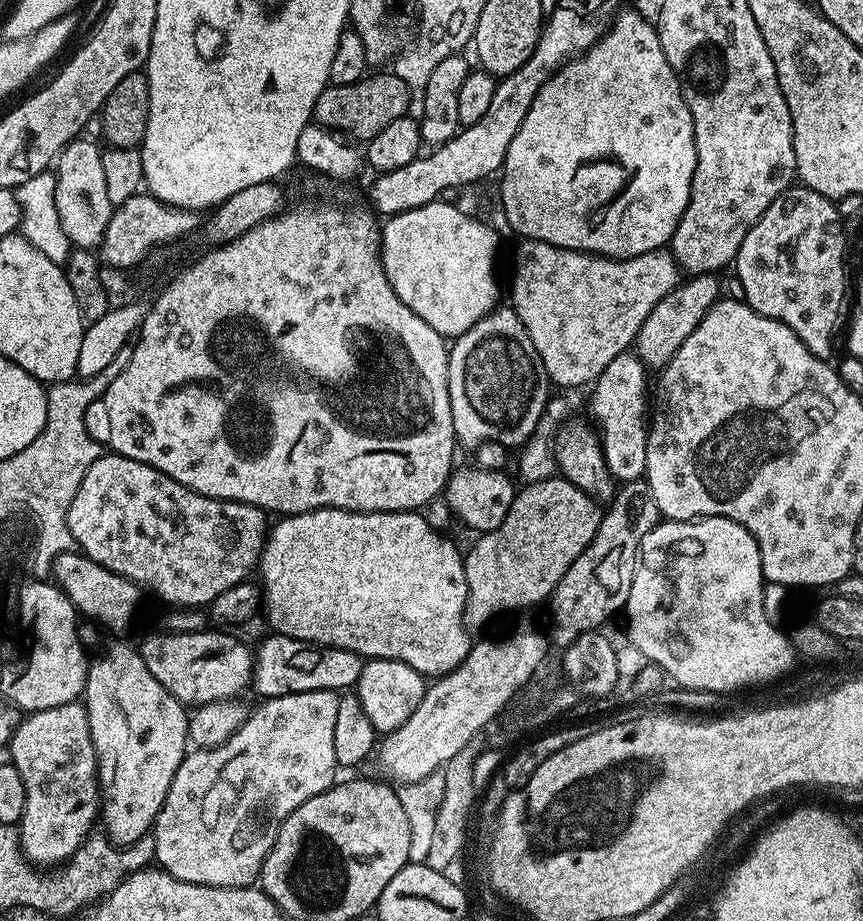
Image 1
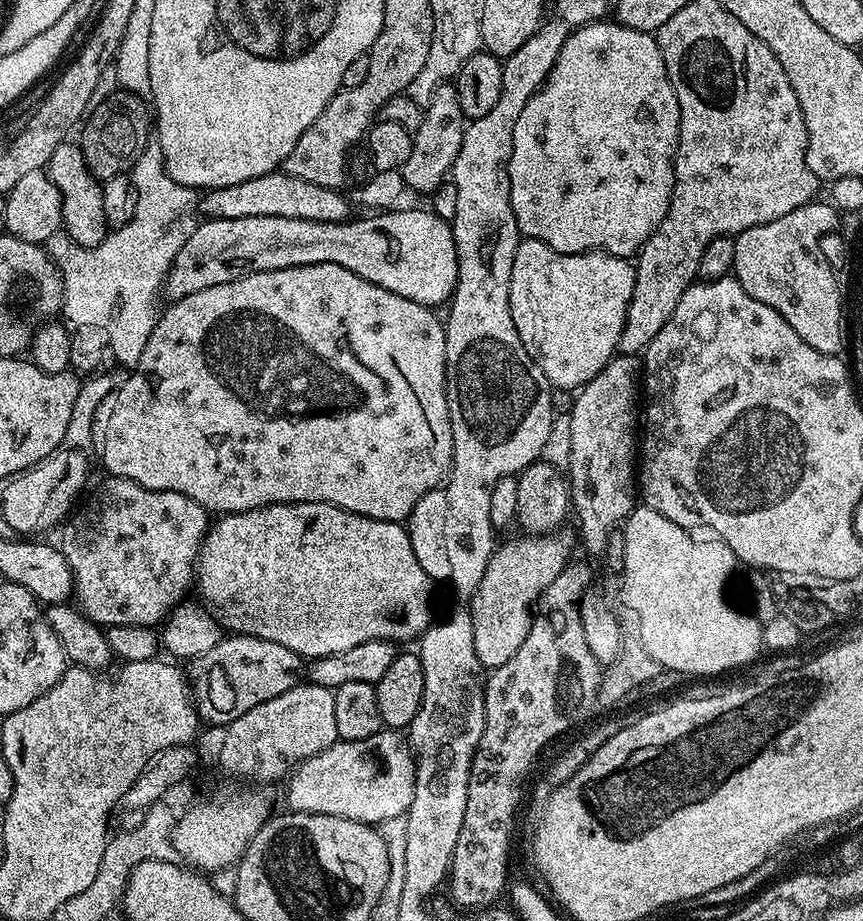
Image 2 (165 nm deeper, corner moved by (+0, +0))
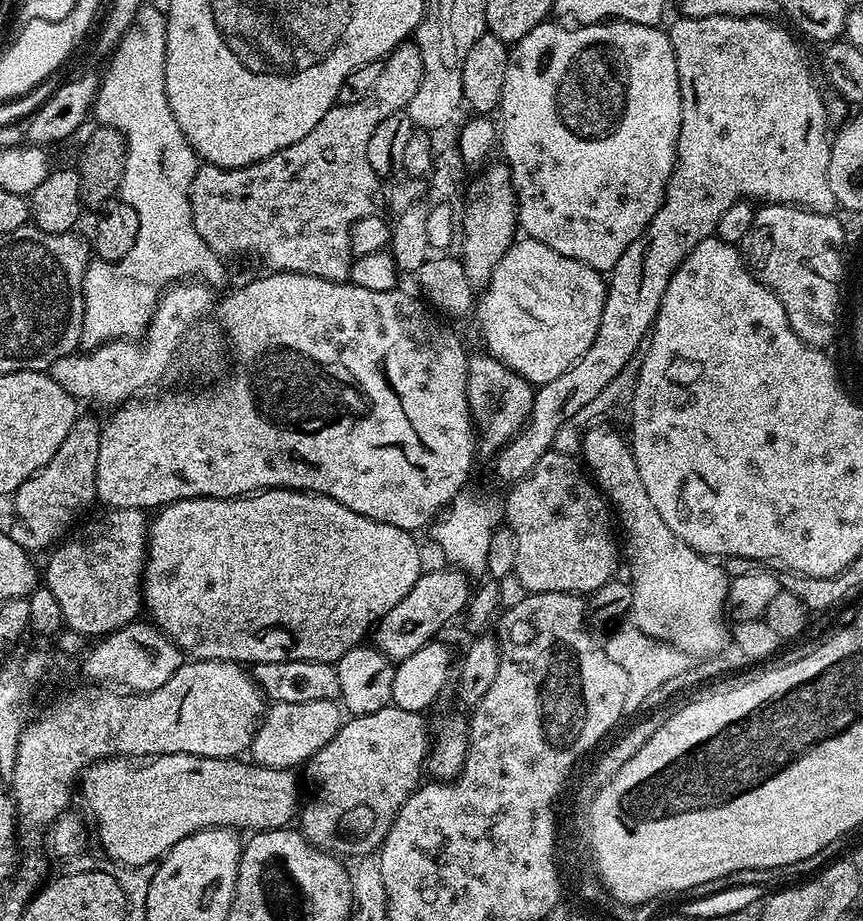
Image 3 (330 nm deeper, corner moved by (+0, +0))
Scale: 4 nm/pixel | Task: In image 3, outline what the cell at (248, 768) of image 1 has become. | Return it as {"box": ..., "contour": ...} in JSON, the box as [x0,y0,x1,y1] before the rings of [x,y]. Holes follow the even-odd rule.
{"box":[251,700,342,769],"contour":[[[336,700],[273,703],[265,711],[258,734],[254,734],[251,759],[263,768],[299,769],[299,764],[300,767],[307,765],[308,759],[318,754],[318,750],[322,750],[322,746],[326,746],[334,734],[338,734],[341,723],[342,708]]]}

